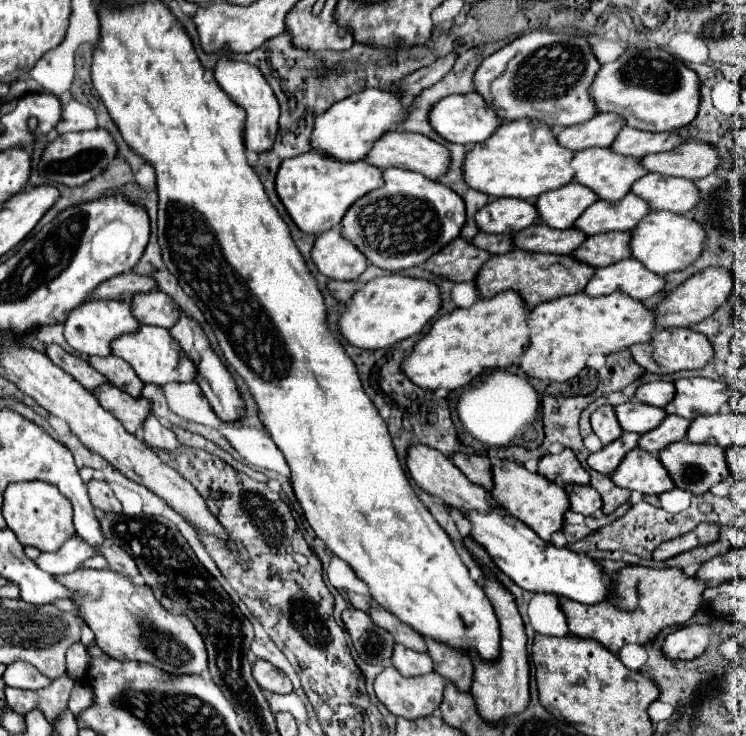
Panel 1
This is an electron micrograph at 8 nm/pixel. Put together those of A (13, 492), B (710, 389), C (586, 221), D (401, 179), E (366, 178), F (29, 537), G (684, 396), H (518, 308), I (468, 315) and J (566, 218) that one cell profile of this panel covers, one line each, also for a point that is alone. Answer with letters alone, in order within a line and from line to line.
A F
B G
C
D
E
H I
J

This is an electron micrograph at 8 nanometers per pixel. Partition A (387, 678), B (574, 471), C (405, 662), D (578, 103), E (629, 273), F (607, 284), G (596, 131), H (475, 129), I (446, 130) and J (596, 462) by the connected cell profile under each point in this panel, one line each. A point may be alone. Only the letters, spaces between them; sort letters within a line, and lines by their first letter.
A
B
C
D
E F
G
H I
J

